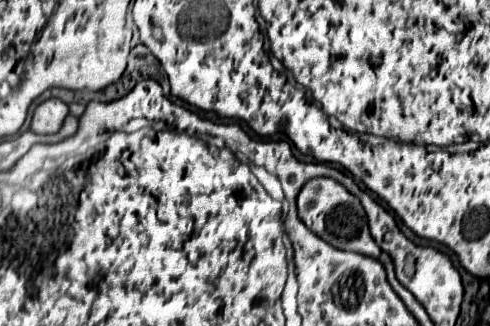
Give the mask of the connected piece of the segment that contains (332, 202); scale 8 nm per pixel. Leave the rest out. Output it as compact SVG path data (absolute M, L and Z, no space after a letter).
M312 178L312 180L308 180L302 186L302 190L298 192L296 206L298 206L298 216L306 224L306 228L312 230L322 240L326 240L332 246L342 248L342 250L354 250L354 252L378 258L388 272L390 284L396 288L398 294L402 292L400 290L402 286L396 282L394 264L392 264L390 256L378 248L378 244L374 242L374 238L368 232L368 220L366 220L366 212L364 212L360 200L354 194L350 194L340 182L336 182L332 178Z

